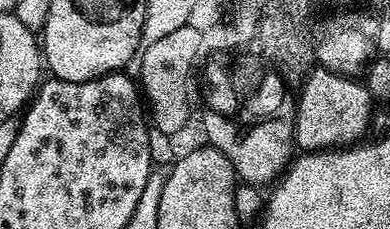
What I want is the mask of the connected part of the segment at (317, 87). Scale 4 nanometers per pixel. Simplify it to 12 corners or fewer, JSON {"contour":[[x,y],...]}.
{"contour":[[315,68],[294,111],[300,151],[355,144],[372,125],[362,81]]}

